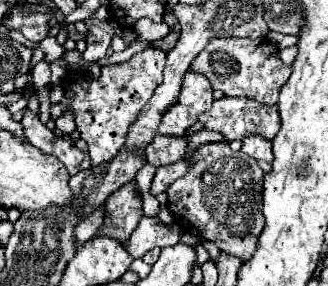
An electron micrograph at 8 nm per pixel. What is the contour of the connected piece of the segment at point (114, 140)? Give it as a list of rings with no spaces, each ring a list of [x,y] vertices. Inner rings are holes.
[[[147,48],[139,54],[133,54],[127,62],[103,66],[101,76],[97,80],[93,80],[85,72],[75,72],[67,78],[67,90],[63,102],[59,106],[51,106],[51,118],[61,116],[61,112],[69,106],[75,114],[81,138],[89,144],[91,164],[99,166],[103,162],[111,162],[119,154],[119,146],[123,146],[127,128],[131,126],[131,122],[135,122],[139,110],[143,110],[153,90],[159,86],[165,62],[167,62],[165,50]]]

